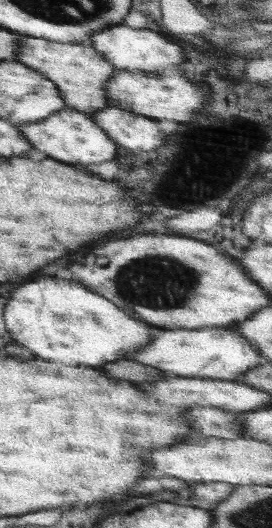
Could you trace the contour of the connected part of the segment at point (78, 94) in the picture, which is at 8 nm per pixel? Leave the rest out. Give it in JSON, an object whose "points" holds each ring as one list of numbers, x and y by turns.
{"points":[[24,37,16,61,30,65,57,82,69,109,94,115,112,108,108,85,120,72,105,53,88,44,66,44,38,37]]}

